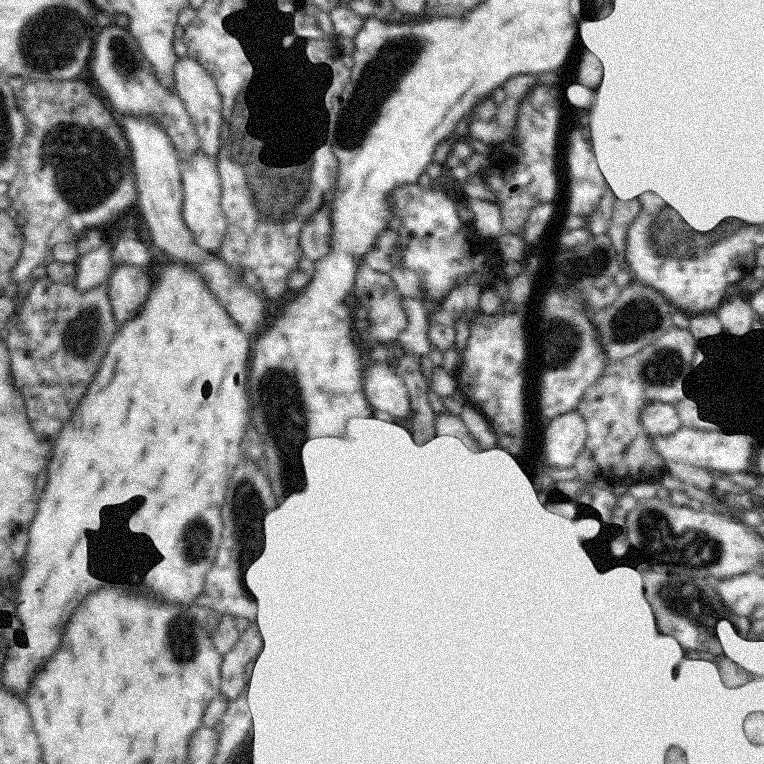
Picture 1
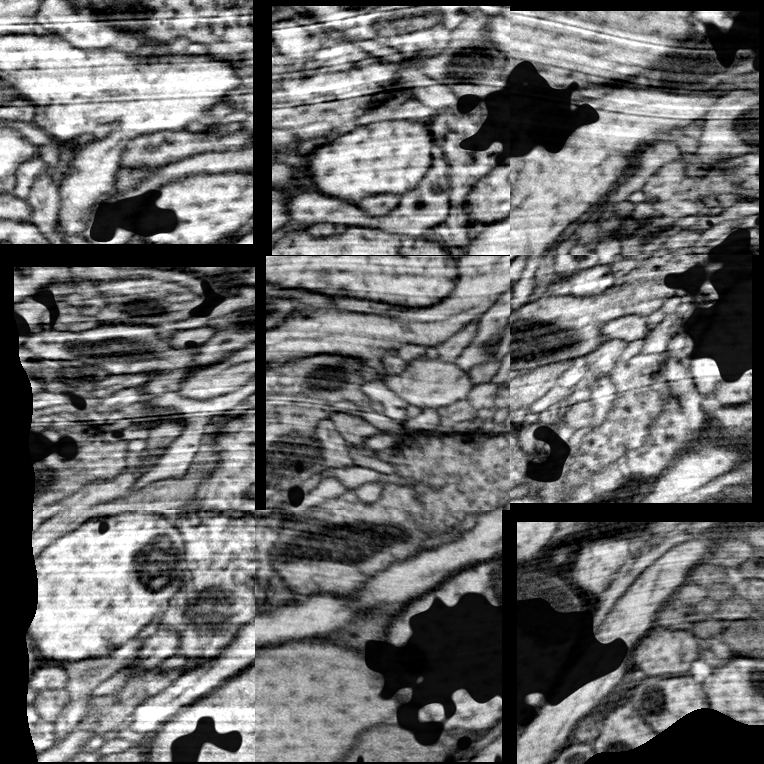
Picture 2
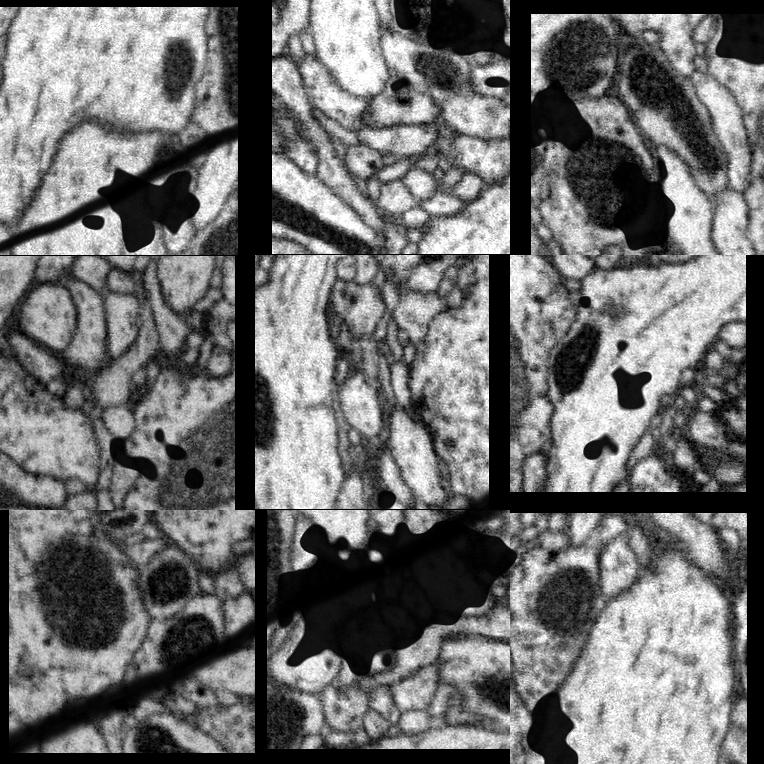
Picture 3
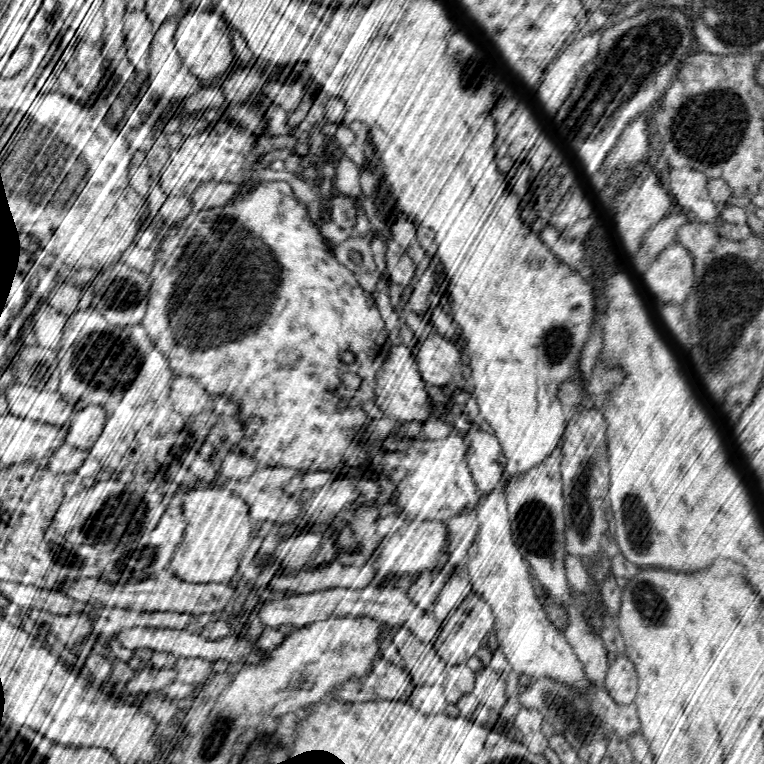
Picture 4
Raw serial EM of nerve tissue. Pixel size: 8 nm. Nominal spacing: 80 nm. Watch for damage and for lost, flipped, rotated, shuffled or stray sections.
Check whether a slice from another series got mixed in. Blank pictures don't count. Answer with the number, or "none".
2

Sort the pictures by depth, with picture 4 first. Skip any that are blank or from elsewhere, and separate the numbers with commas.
4, 3, 1

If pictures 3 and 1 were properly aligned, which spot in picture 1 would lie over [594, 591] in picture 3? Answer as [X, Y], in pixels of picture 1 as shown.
[106, 327]

